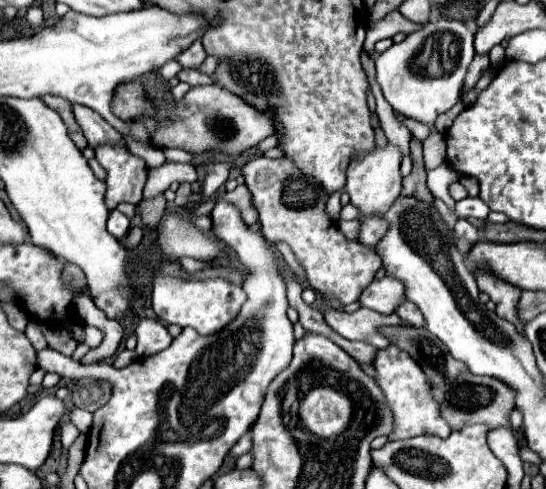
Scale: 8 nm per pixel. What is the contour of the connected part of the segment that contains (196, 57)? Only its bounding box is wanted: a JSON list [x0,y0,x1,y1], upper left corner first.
[174,40,206,70]

